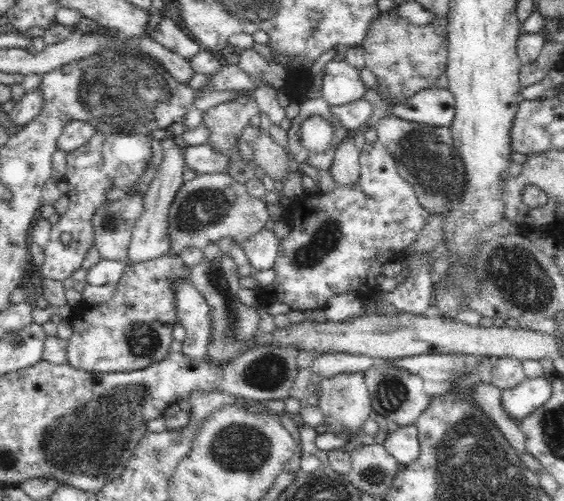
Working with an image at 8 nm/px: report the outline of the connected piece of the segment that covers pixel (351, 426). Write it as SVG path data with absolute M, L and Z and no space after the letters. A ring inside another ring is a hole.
M339 373L323 378L319 385L317 408L323 416L323 427L331 434L345 434L348 442L357 439L364 433L366 421L374 416L368 387L364 382L363 373Z

